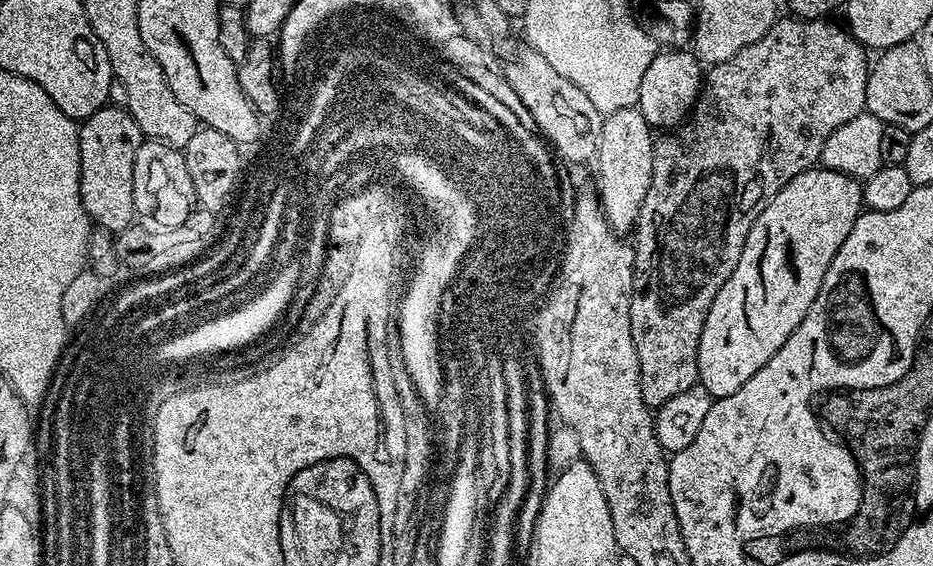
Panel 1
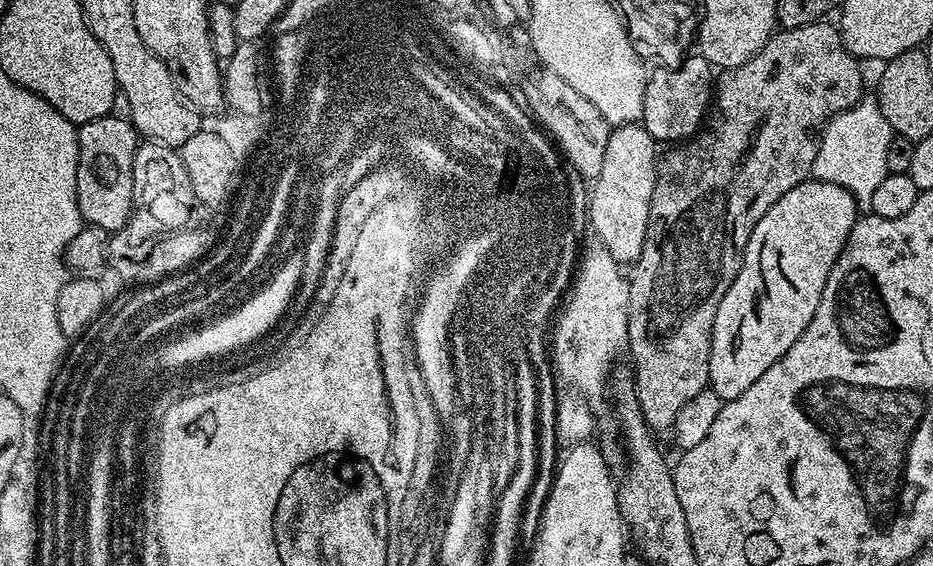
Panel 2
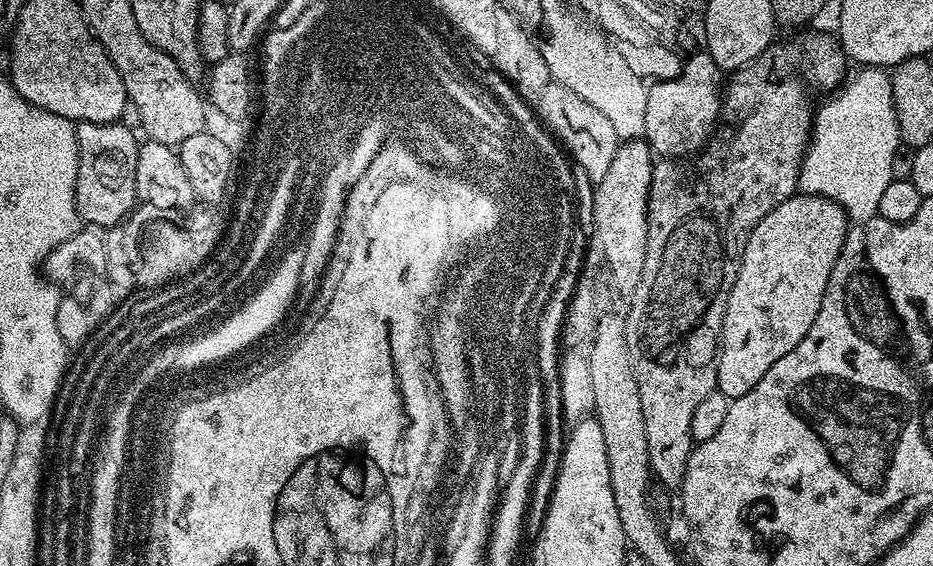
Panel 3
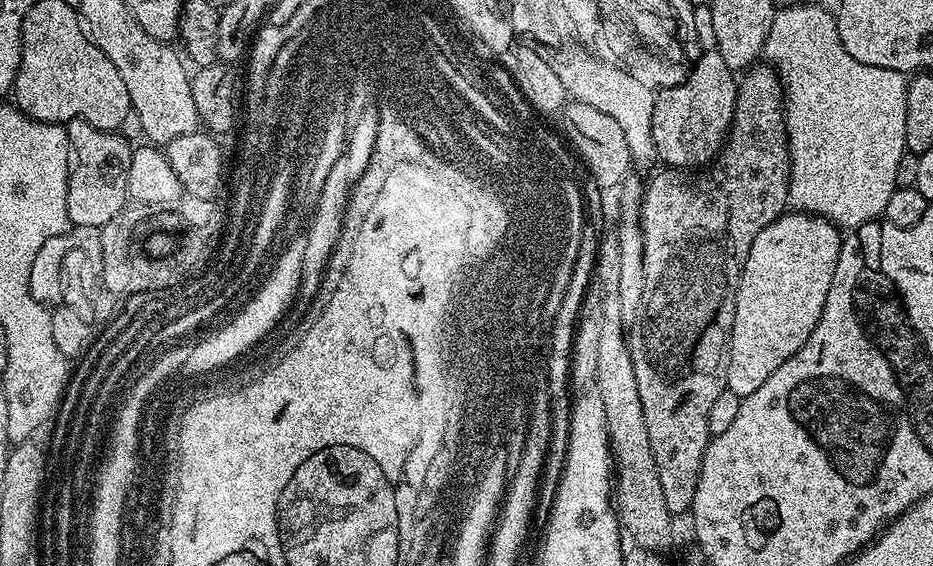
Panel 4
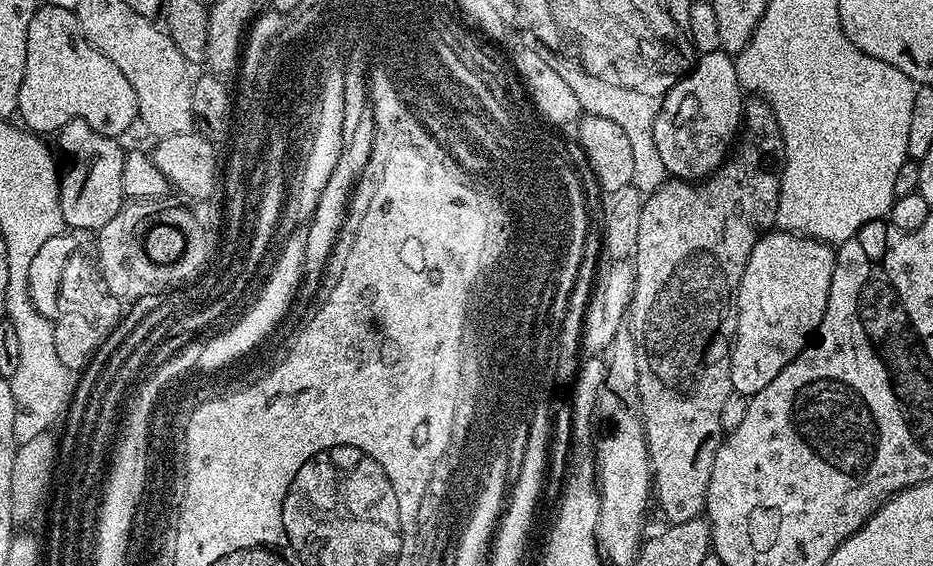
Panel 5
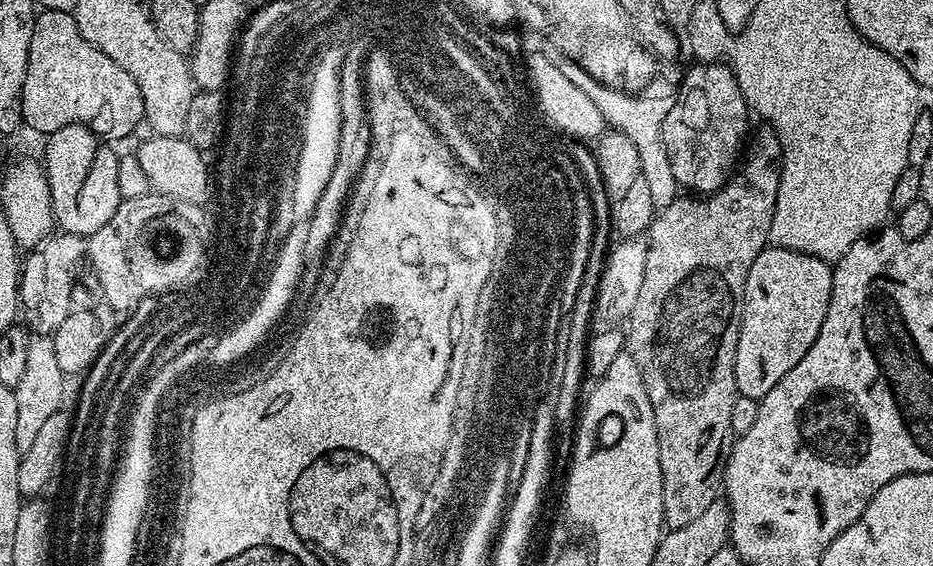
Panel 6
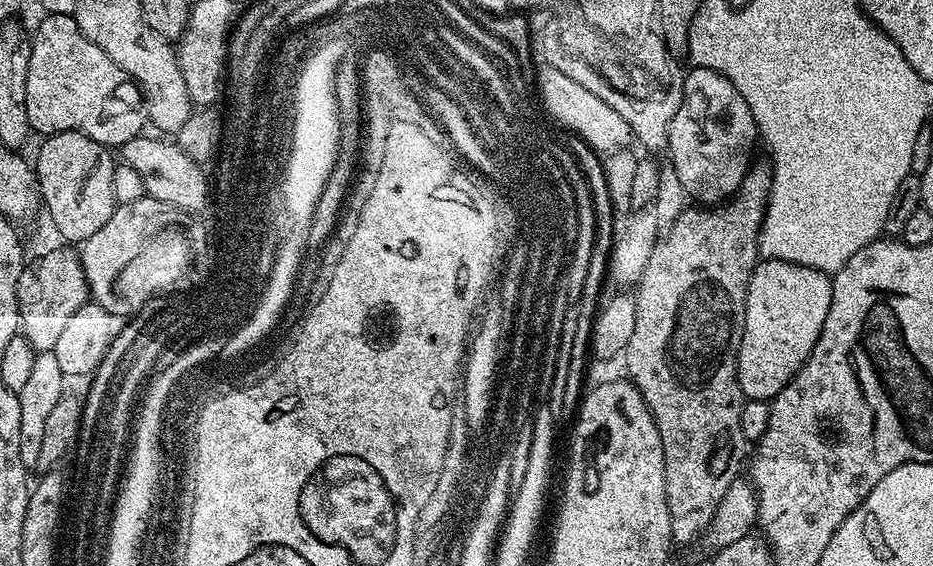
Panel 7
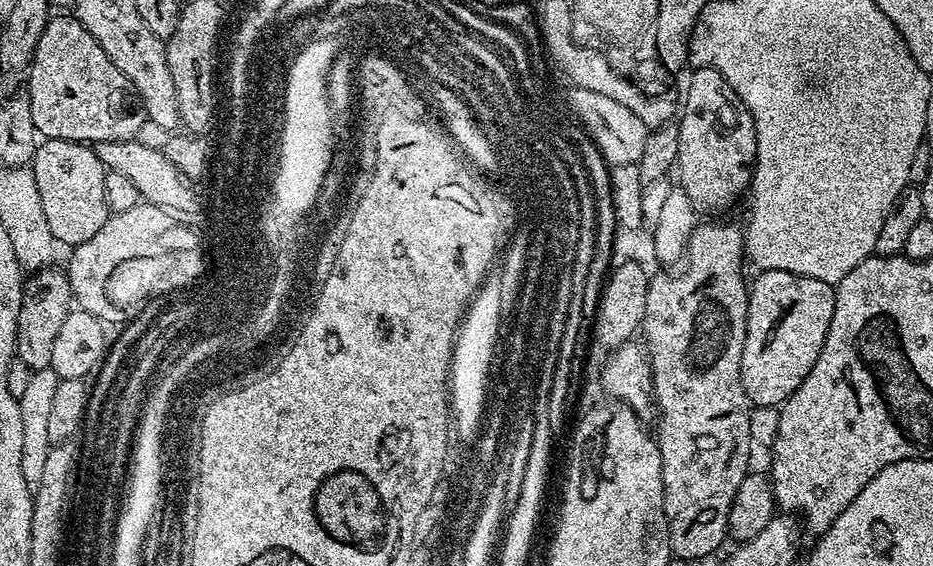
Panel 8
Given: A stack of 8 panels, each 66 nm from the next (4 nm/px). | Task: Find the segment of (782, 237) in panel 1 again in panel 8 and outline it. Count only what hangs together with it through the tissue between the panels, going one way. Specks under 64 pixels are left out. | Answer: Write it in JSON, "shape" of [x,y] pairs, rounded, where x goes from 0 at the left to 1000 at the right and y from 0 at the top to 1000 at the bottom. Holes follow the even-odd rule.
{"shape":[[[847,477],[809,482],[802,512],[800,604],[795,611],[795,682],[809,719],[833,719],[860,682],[864,661],[881,625],[890,562],[894,562],[896,511],[877,491],[847,484]]]}

